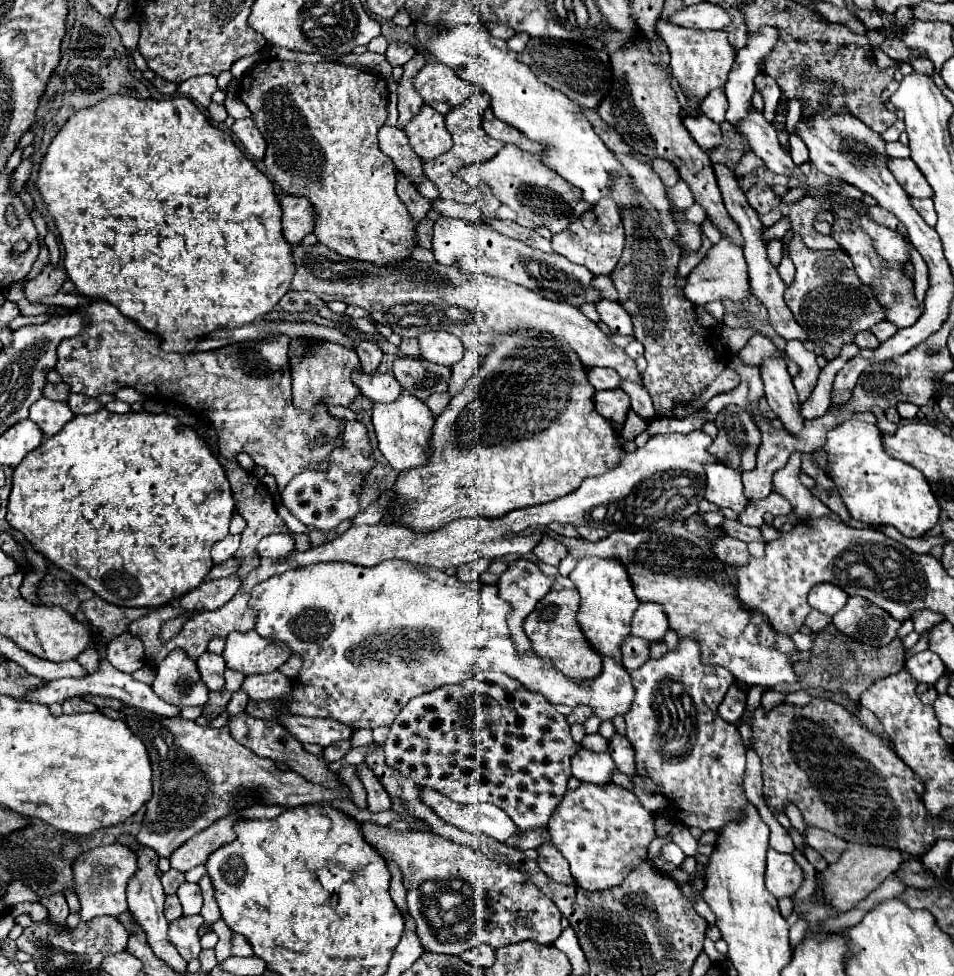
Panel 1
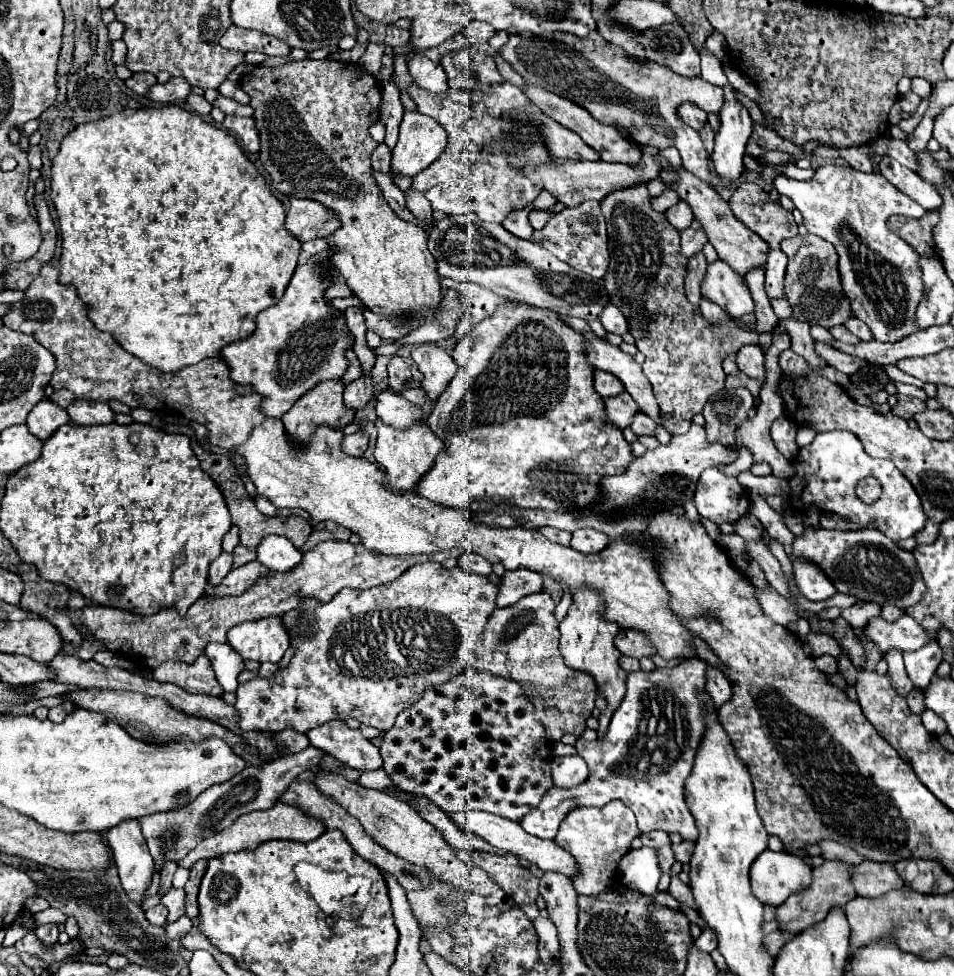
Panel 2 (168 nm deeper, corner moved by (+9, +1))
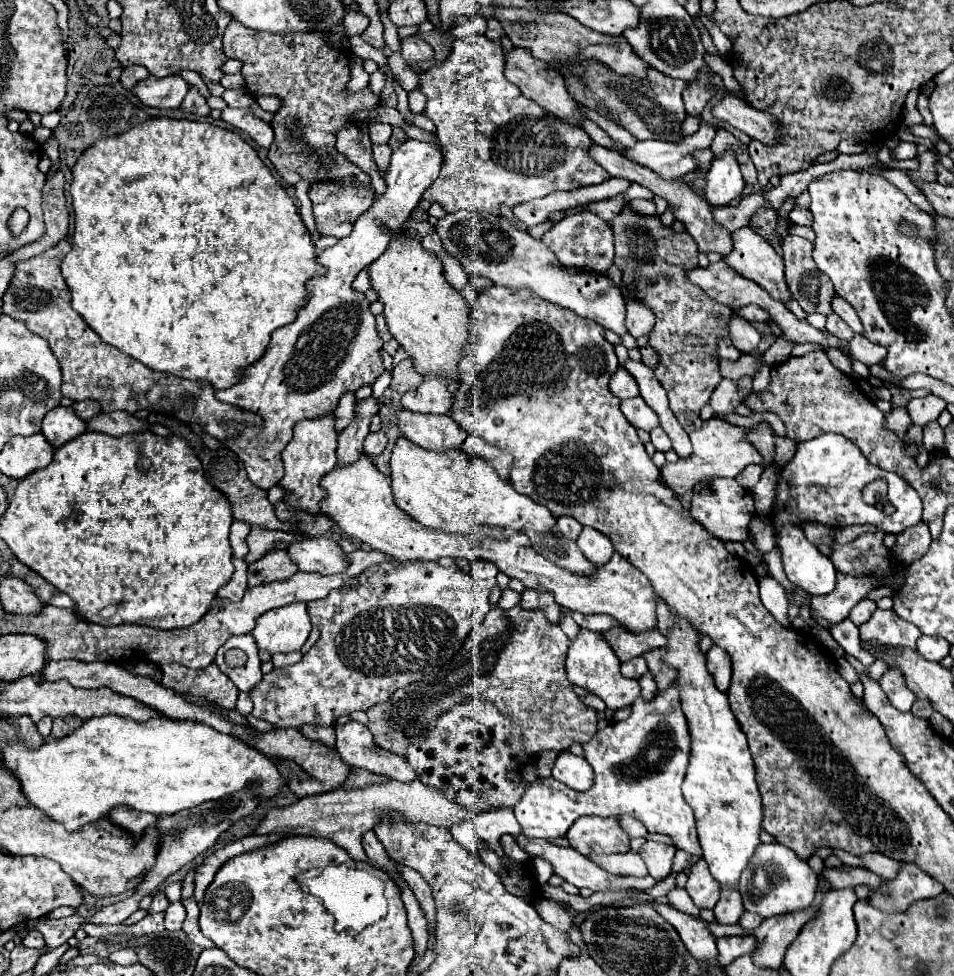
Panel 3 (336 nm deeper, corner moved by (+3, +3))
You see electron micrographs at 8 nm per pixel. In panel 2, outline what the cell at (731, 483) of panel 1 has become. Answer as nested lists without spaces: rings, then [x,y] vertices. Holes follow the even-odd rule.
[[[710,467],[698,479],[694,503],[698,513],[712,519],[716,525],[736,523],[748,513],[750,493],[736,481],[736,477],[726,475],[718,467]]]

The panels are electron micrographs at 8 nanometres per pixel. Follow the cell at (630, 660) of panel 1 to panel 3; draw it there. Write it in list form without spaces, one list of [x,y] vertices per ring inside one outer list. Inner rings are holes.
[[[636,657],[636,659],[632,659],[632,661],[622,663],[622,675],[628,677],[628,679],[640,679],[646,671],[648,671],[648,669],[646,669],[644,657]]]

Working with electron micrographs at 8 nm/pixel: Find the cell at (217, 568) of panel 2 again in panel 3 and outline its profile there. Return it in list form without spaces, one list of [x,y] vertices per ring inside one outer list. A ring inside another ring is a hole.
[[[234,559],[234,575],[228,581],[228,585],[218,589],[220,599],[230,599],[230,601],[240,601],[244,597],[244,591],[248,589],[248,563],[244,559]]]

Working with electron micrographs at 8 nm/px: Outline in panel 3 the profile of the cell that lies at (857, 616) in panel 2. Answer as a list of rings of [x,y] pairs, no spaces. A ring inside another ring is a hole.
[[[862,599],[862,601],[850,611],[850,617],[848,617],[848,619],[852,619],[854,625],[862,625],[862,623],[866,623],[866,621],[872,617],[874,609],[876,609],[876,603],[874,603],[874,601]]]

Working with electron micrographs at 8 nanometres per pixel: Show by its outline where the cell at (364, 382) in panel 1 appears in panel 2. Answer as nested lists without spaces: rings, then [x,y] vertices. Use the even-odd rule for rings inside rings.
[[[384,389],[378,395],[374,395],[374,401],[376,401],[376,413],[378,413],[378,417],[384,423],[392,425],[392,427],[404,429],[404,427],[408,427],[416,419],[426,419],[424,409],[414,407],[402,395],[398,395],[396,391]]]

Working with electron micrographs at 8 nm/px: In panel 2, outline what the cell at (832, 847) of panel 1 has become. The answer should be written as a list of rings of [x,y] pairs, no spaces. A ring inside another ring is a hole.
[[[824,839],[824,841],[818,843],[818,847],[822,849],[822,857],[824,857],[826,861],[838,859],[838,861],[846,861],[846,863],[852,863],[852,865],[856,865],[856,863],[862,861],[862,857],[860,857],[856,851],[852,851],[850,847],[842,845],[842,843],[836,843],[836,841]]]

